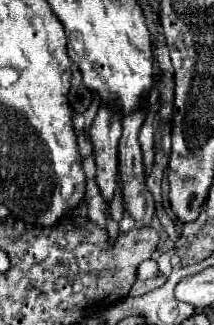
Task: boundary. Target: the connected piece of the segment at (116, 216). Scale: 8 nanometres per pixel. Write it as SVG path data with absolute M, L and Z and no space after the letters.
M113 196L113 198L115 198L115 200L113 200L113 202L109 202L111 220L113 220L113 222L121 222L123 212L125 212L125 208L123 208L123 196Z

